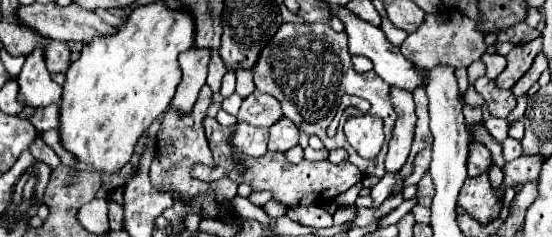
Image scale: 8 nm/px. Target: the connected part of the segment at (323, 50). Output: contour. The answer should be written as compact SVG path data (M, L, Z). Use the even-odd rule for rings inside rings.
M282 23L274 39L262 49L262 55L254 67L254 85L262 93L276 97L284 109L284 115L294 121L300 131L318 135L320 139L326 139L326 127L334 119L344 95L358 95L368 99L372 105L370 113L380 115L386 121L386 143L376 159L358 159L358 153L350 153L350 161L364 175L384 175L384 157L396 121L396 113L390 103L390 85L384 83L384 79L378 77L374 71L362 75L354 71L344 31L336 33L324 23ZM290 71L296 73L302 81L290 81Z

